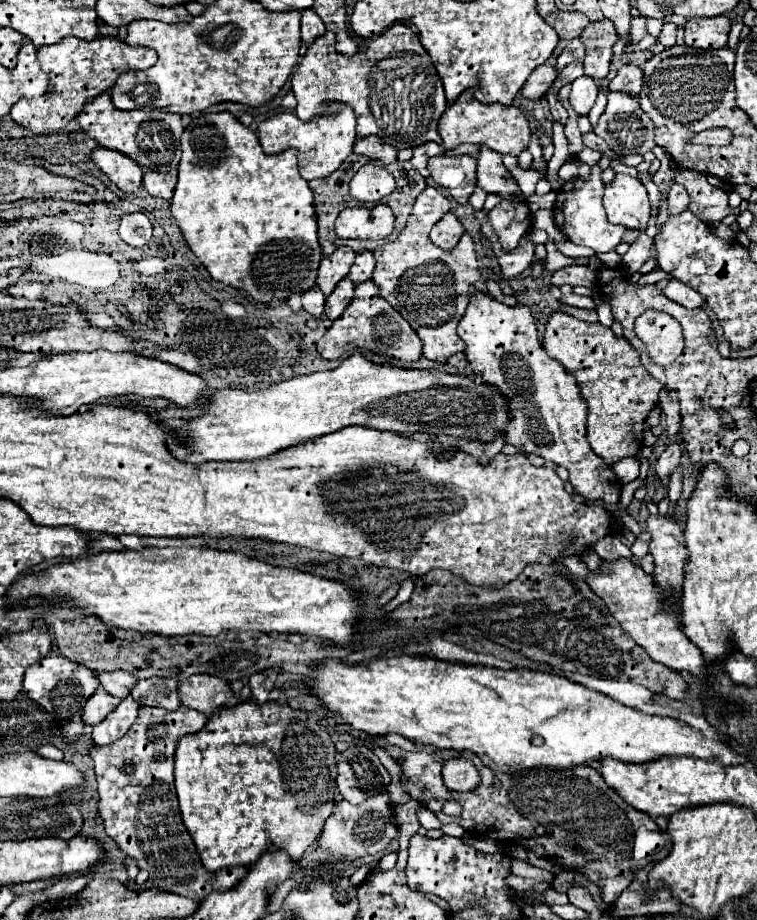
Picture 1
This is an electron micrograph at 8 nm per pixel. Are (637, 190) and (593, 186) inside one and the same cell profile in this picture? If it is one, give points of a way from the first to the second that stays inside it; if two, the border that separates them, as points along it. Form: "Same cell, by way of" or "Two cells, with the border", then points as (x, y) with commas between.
Two cells, with the border (606, 185), (604, 187), (602, 203), (607, 218), (609, 219), (609, 222), (611, 222), (611, 224), (618, 224), (627, 227), (628, 229)

